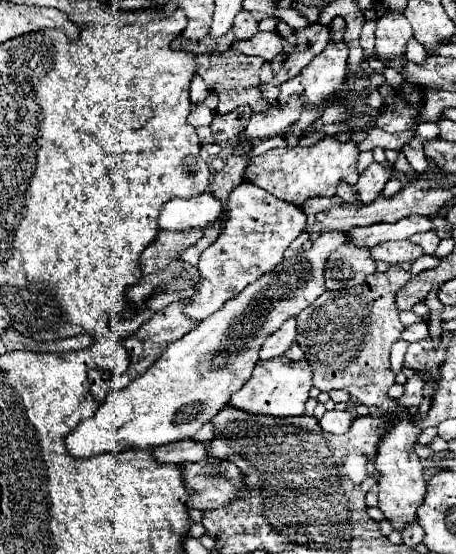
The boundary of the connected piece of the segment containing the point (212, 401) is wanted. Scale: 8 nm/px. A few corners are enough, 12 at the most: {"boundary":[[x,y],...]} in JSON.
{"boundary":[[322,233],[108,393],[72,457],[194,437],[326,291]]}

